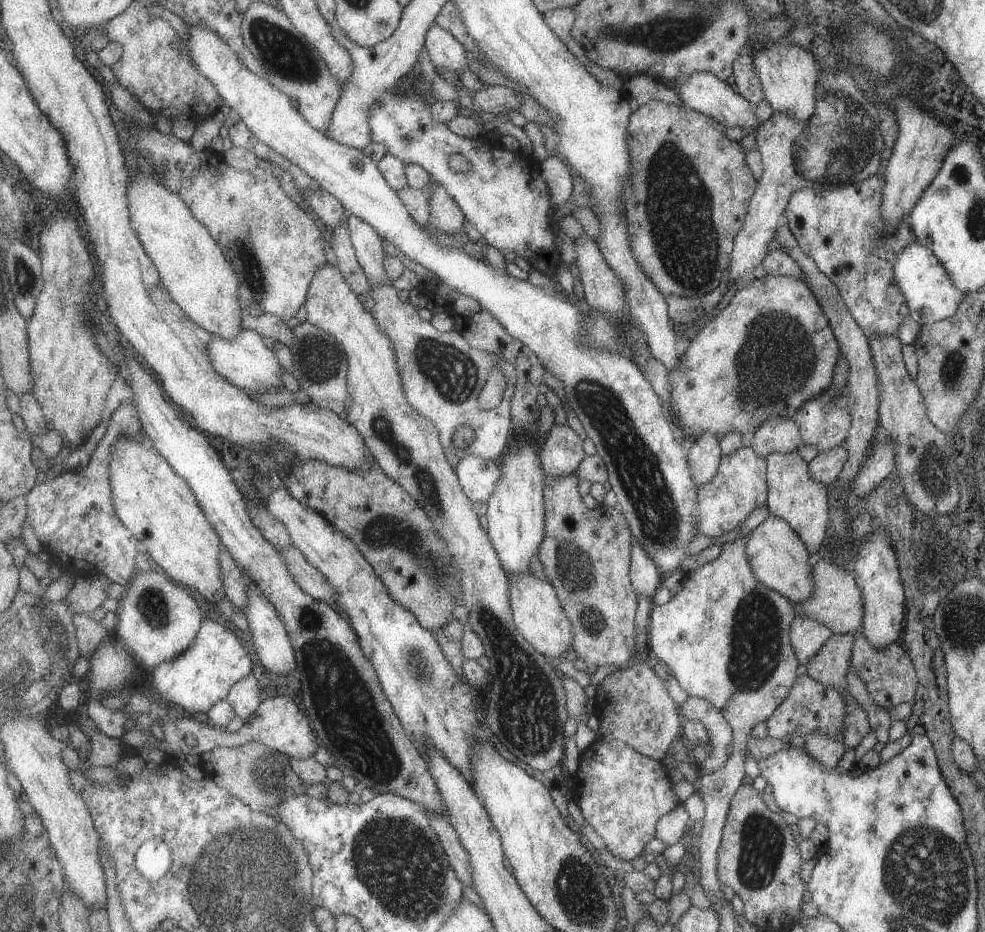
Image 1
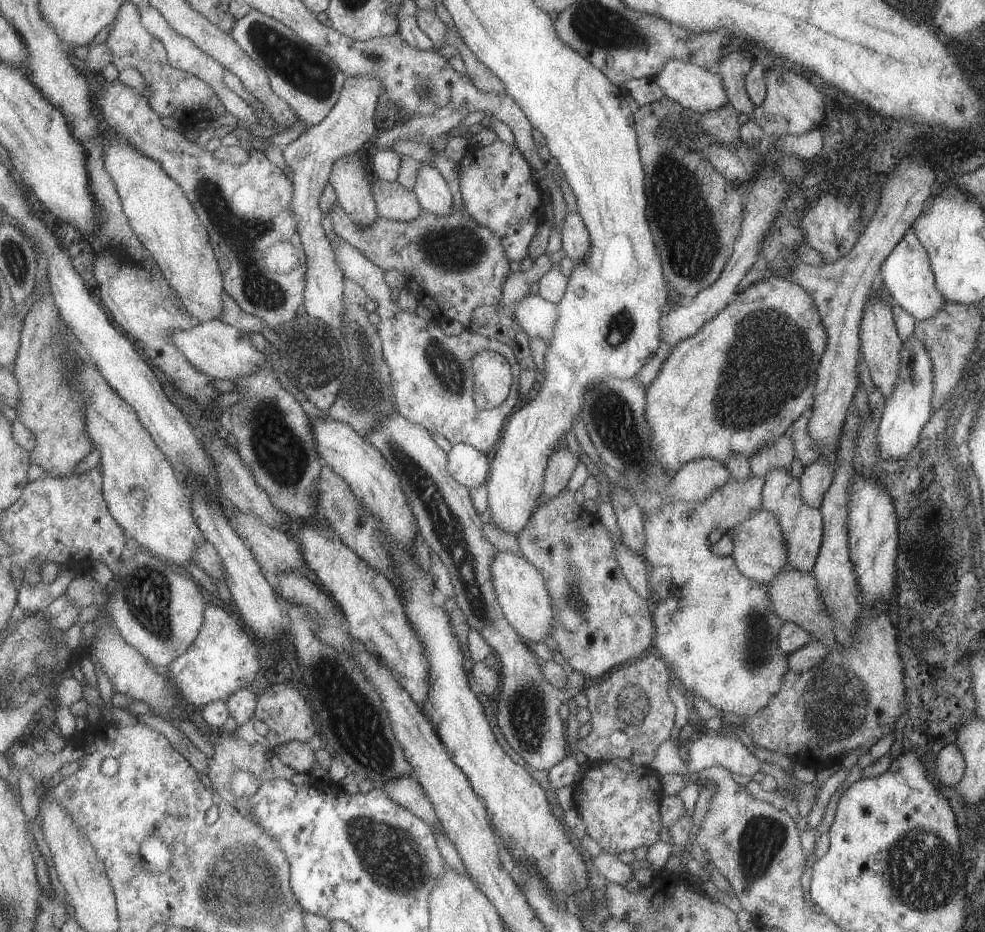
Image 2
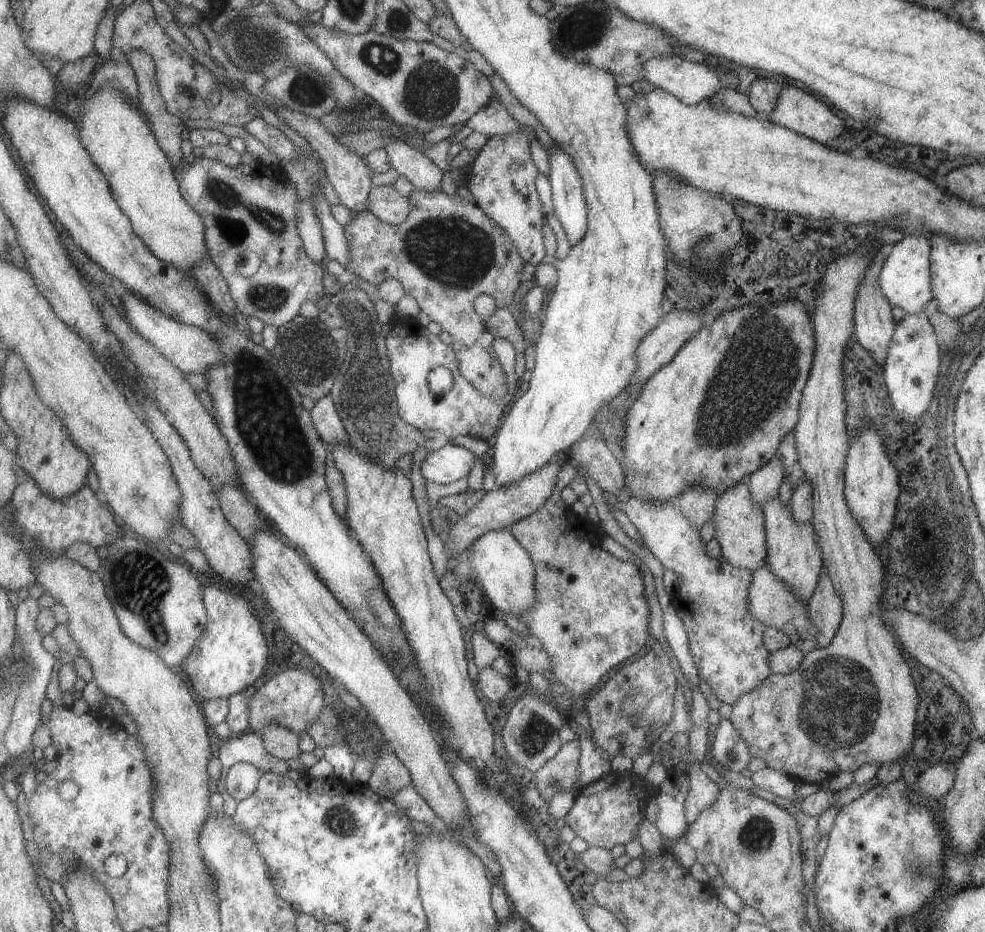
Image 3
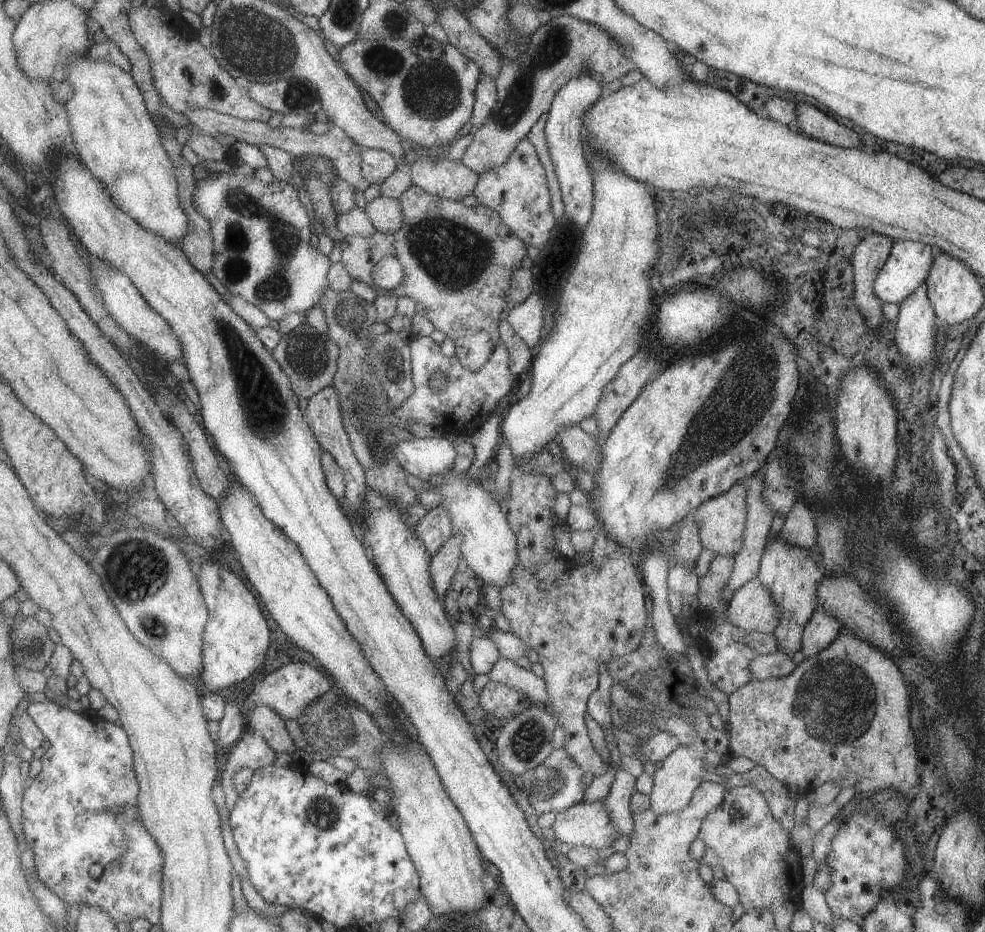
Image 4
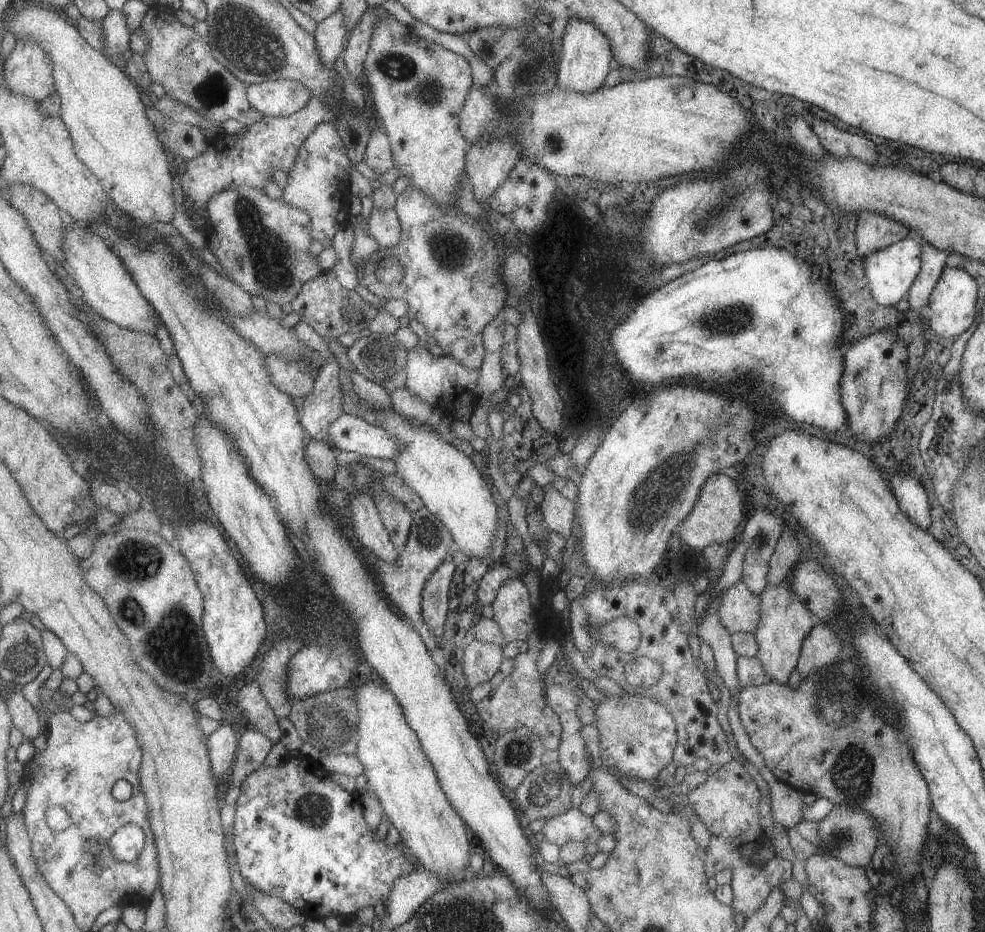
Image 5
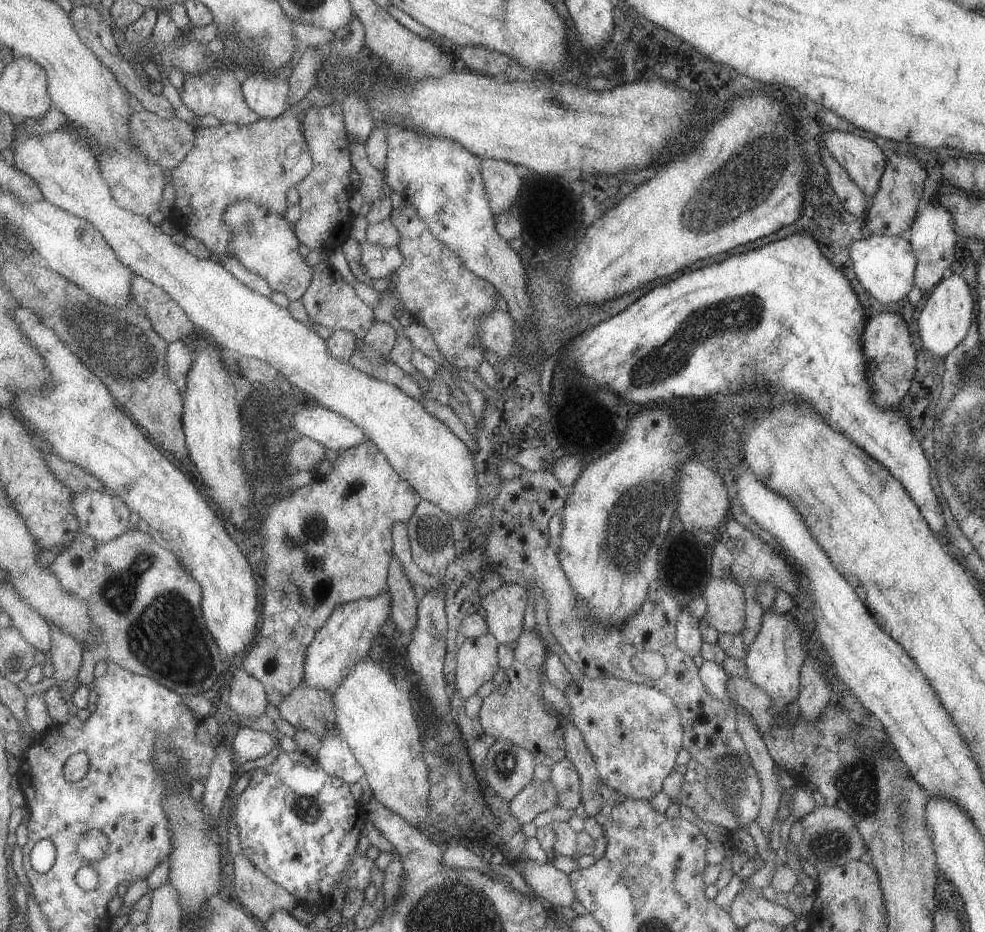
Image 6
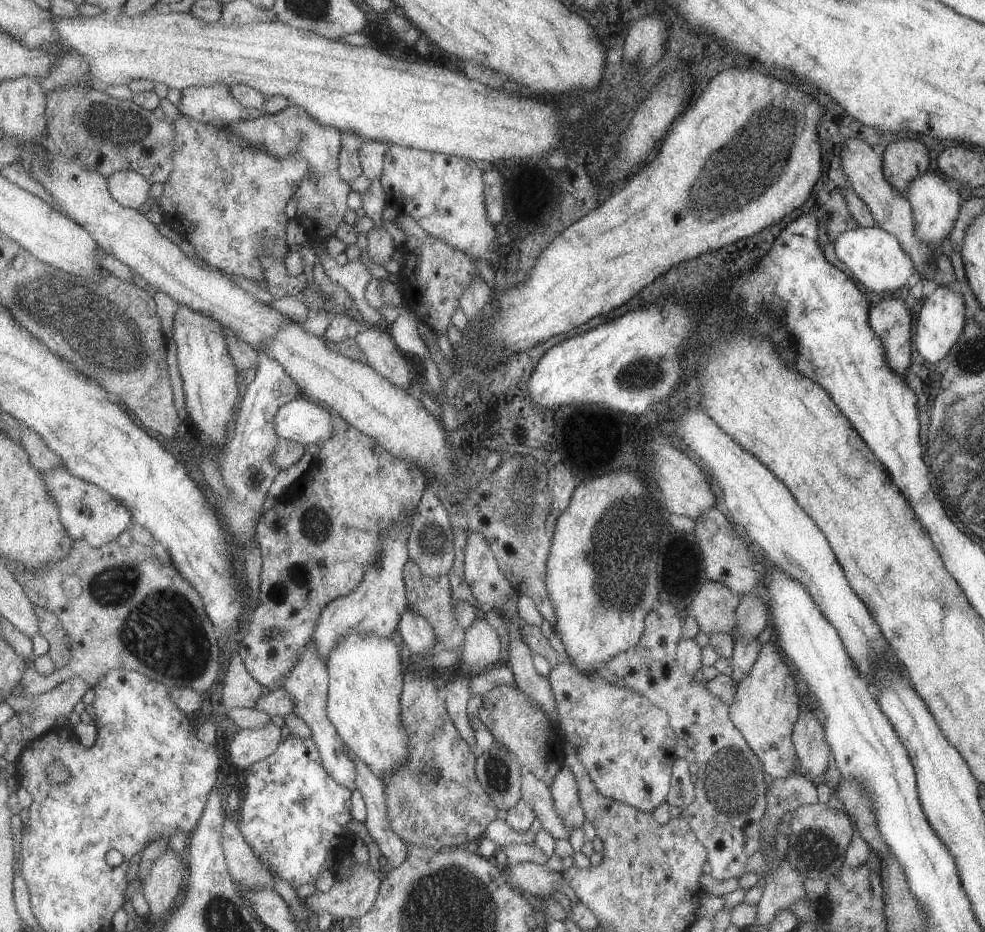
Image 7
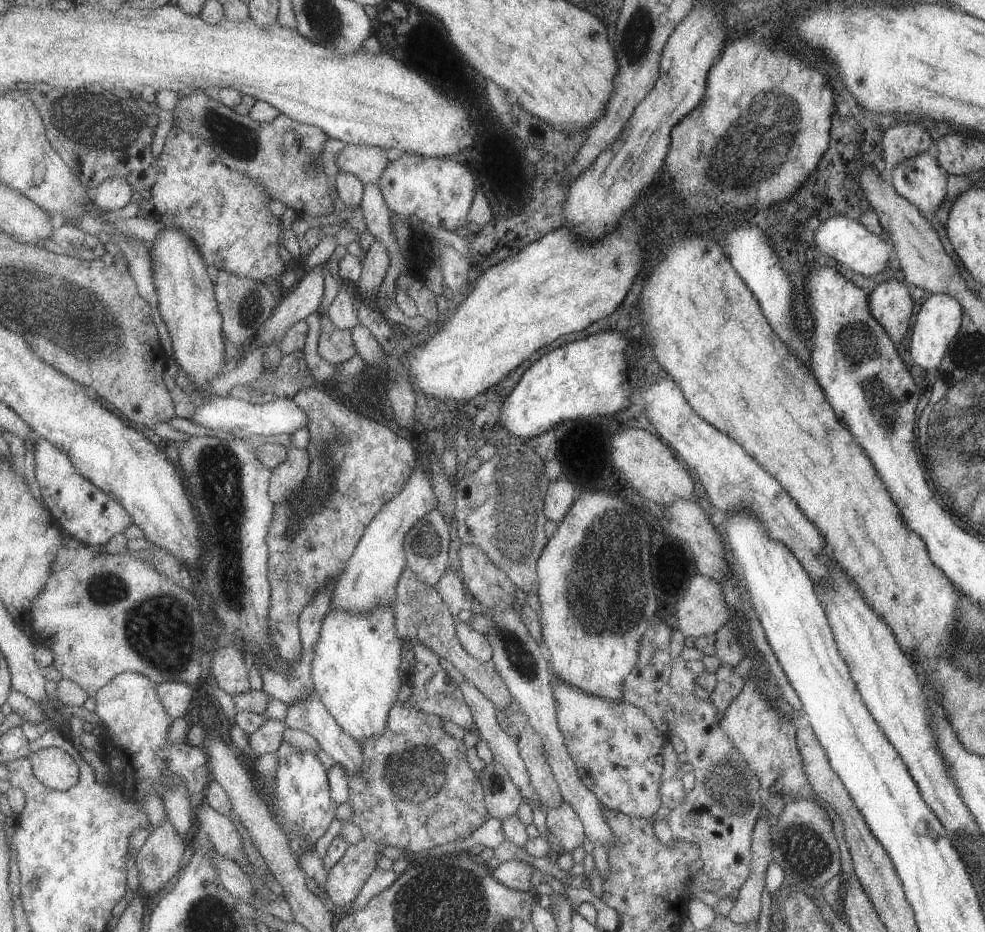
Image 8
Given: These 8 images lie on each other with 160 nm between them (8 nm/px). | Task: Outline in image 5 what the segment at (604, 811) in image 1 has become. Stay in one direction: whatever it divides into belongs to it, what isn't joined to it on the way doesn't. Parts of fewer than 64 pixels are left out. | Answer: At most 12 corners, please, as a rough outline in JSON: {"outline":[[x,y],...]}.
{"outline":[[572,808],[548,818],[541,832],[558,847],[596,843],[592,817]]}

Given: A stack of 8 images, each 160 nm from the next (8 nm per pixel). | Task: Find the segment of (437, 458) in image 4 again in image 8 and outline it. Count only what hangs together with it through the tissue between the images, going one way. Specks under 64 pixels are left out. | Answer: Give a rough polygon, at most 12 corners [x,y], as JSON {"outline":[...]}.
{"outline":[[229,397],[197,403],[190,421],[245,437],[306,433],[287,397],[254,404]]}

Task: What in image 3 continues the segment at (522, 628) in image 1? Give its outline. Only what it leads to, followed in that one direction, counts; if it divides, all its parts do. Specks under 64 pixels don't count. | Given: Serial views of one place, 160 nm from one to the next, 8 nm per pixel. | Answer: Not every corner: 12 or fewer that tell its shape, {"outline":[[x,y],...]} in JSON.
{"outline":[[509,529],[473,540],[467,558],[494,609],[535,606],[533,562]]}

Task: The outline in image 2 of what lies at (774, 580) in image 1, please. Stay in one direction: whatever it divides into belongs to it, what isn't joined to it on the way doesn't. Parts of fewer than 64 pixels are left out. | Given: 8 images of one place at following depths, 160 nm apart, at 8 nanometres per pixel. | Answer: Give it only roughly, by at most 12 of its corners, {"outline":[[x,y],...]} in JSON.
{"outline":[[759,508],[727,530],[739,573],[771,582],[785,562],[777,518]]}

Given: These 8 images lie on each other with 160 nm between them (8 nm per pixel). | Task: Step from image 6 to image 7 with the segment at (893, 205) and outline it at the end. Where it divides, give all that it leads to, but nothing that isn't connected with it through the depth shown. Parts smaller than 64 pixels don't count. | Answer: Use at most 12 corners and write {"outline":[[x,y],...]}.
{"outline":[[892,141],[882,157],[885,180],[903,196],[927,173],[923,143]]}

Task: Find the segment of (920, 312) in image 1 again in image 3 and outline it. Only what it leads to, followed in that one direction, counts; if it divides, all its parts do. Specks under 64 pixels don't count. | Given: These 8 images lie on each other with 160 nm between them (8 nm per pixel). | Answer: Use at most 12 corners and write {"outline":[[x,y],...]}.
{"outline":[[906,235],[878,279],[891,307],[919,314],[933,299],[930,241]]}

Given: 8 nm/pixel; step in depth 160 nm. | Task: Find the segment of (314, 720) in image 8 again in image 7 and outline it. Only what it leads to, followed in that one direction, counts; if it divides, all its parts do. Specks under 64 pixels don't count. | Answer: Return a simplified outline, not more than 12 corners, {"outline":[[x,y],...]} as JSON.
{"outline":[[345,746],[366,808],[370,838],[392,868],[405,860],[406,844],[386,813],[385,786]]}

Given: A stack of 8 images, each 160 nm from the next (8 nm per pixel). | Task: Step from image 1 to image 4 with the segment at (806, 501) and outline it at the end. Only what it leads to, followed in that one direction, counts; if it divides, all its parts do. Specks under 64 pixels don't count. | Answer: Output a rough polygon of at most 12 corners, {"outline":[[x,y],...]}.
{"outline":[[775,536],[757,576],[779,610],[771,636],[791,657],[818,606],[824,572]]}

